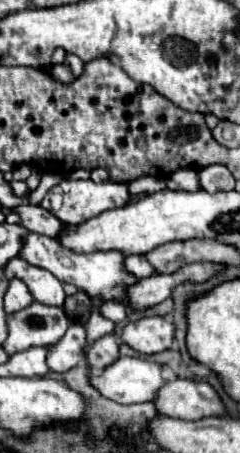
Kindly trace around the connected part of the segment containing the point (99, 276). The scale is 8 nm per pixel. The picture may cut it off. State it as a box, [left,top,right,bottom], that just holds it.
[19,234,139,306]

